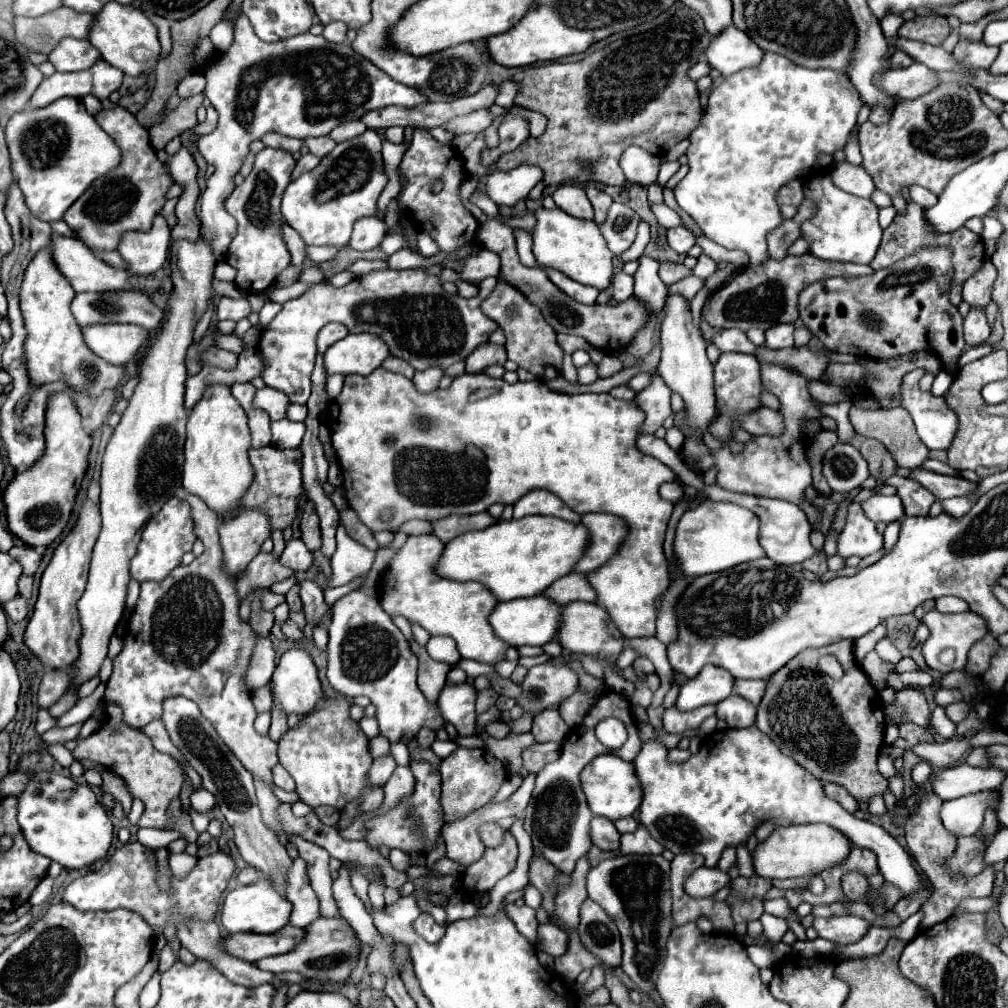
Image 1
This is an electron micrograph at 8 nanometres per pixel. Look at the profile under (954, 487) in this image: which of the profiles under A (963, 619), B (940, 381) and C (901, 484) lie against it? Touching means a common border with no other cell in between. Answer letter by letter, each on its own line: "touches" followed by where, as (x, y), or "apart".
A: apart
B: apart
C: touches (924, 487)

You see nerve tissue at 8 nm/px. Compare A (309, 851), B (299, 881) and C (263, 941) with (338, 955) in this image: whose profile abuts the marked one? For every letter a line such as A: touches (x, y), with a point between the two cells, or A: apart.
A: touches (330, 917)
B: touches (313, 921)
C: touches (288, 952)

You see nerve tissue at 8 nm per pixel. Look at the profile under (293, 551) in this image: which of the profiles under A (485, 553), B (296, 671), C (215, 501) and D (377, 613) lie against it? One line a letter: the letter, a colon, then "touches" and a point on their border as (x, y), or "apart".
A: apart
B: apart
C: apart
D: apart

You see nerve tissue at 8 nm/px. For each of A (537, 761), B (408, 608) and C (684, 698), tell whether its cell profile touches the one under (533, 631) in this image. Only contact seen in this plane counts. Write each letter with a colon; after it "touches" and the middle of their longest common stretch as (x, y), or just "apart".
A: apart
B: touches (494, 630)
C: apart

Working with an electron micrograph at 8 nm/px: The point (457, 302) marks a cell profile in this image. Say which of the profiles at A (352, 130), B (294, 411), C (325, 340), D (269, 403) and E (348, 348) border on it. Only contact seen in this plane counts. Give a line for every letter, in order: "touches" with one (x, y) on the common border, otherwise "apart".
A: apart
B: touches (297, 403)
C: touches (325, 325)
D: touches (279, 390)
E: touches (375, 334)

